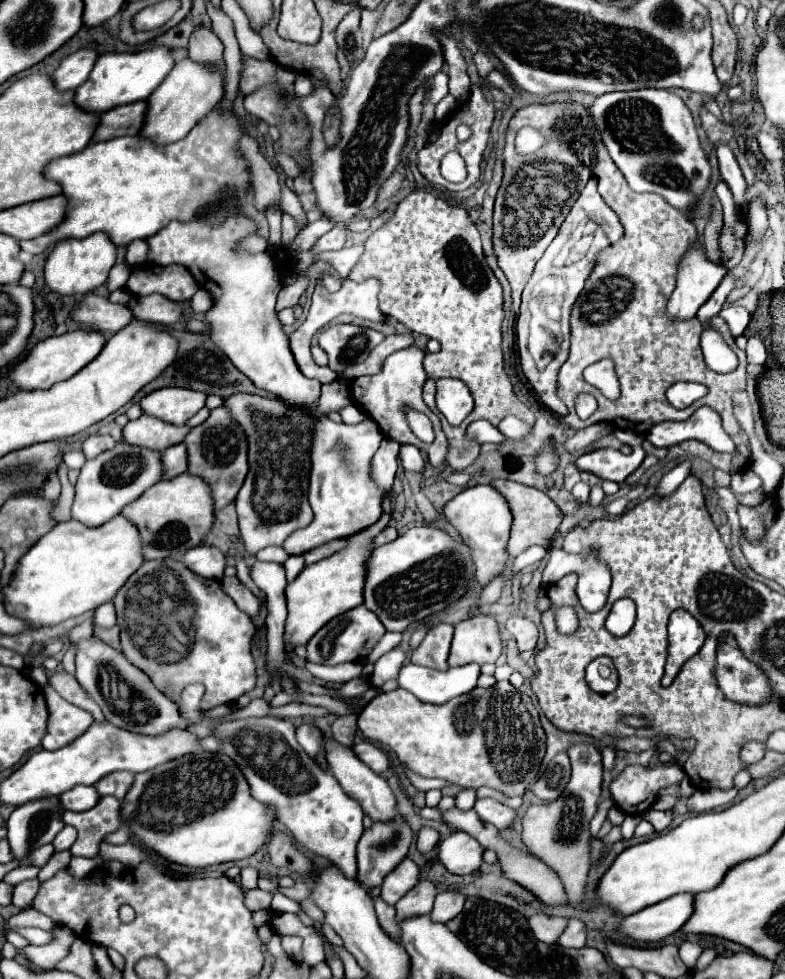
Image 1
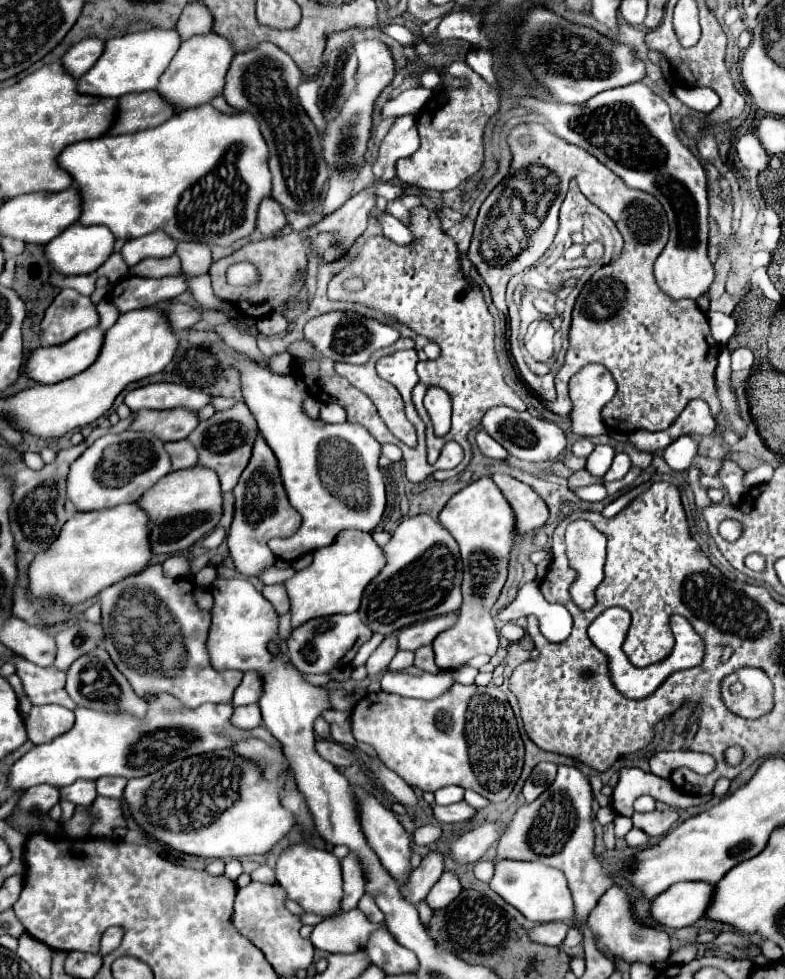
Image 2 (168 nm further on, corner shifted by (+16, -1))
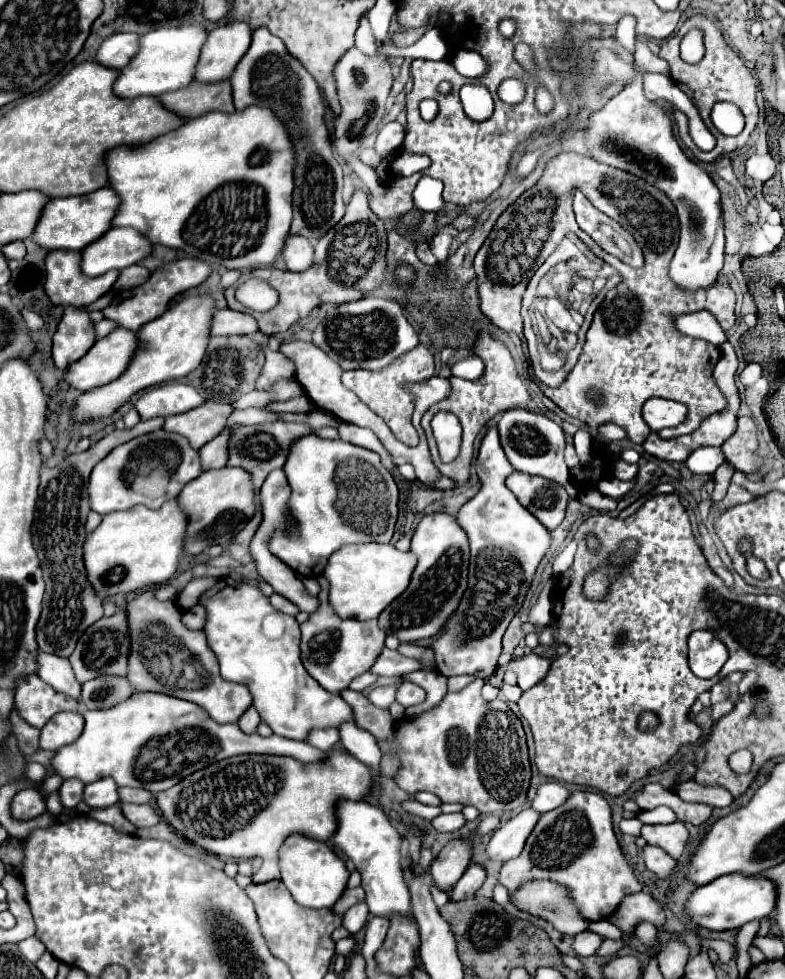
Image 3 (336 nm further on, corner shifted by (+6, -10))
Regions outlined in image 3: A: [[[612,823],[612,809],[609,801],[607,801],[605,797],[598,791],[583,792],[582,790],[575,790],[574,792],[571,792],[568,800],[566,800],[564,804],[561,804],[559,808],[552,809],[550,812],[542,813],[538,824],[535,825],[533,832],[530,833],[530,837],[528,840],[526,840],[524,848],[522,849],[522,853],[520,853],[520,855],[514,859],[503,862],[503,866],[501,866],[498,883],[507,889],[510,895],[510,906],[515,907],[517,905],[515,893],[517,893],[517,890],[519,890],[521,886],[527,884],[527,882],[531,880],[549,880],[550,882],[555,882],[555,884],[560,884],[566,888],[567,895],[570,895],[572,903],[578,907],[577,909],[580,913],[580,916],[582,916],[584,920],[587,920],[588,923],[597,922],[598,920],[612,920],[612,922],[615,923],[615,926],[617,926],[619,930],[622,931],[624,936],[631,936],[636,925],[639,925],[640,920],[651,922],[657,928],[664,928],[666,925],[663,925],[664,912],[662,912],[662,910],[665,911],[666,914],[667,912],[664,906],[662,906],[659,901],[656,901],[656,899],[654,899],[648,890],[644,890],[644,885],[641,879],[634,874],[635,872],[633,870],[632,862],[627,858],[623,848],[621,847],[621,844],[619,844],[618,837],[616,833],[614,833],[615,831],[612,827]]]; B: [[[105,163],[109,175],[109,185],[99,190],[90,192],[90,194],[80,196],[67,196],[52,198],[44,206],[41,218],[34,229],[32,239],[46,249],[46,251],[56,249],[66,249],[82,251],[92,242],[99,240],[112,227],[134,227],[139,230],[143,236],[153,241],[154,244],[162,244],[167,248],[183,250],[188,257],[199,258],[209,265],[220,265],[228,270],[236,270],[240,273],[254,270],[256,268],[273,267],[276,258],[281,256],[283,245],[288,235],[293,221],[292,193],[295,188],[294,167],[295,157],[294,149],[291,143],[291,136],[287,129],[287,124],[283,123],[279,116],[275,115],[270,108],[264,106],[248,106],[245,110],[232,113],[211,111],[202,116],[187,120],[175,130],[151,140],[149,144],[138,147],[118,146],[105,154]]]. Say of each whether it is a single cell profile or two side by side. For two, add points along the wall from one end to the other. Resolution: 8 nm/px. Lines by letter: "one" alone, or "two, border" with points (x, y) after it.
A: two, border (643, 890), (627, 895), (618, 904), (610, 917), (611, 919)
B: two, border (109, 184), (118, 196), (118, 206), (110, 221), (113, 226)

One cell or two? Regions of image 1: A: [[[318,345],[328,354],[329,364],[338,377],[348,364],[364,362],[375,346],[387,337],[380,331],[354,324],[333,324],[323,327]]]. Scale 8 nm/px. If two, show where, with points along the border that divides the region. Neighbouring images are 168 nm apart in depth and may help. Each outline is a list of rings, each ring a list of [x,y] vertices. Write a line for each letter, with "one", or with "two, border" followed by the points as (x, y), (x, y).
A: one

